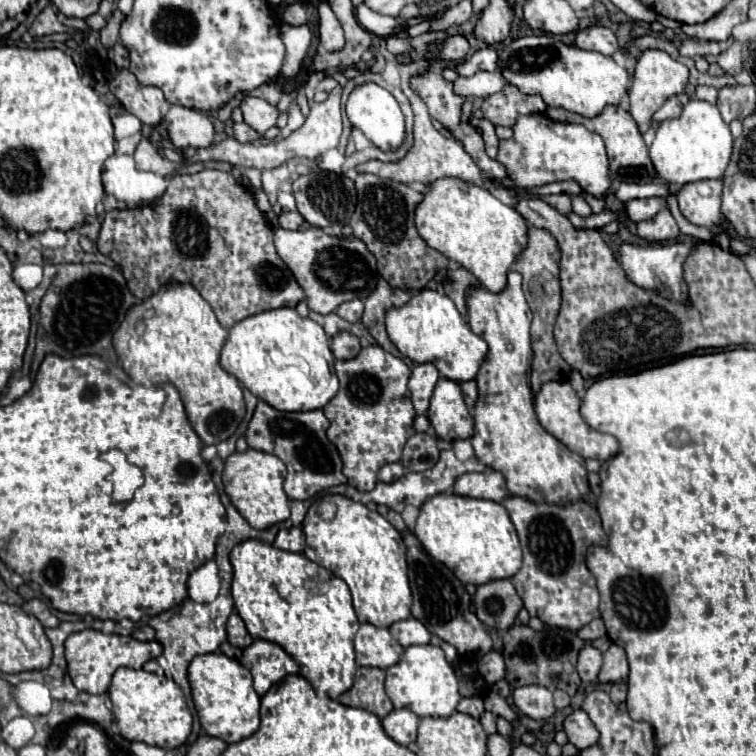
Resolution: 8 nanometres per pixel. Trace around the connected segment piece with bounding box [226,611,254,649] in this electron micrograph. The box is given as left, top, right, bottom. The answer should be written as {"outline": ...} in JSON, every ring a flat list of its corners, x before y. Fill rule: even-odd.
{"outline":[[234,611,226,623,226,633,228,633,228,641,234,645,234,647,248,647,254,639,250,637,250,633,246,633,246,627,244,627,244,621,238,617,238,613]]}

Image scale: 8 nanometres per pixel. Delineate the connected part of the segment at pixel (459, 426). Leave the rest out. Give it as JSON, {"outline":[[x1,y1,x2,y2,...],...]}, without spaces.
{"outline":[[440,379,430,399,428,419,438,437,444,441,470,439,474,433,474,419,464,403,460,385,450,379]]}

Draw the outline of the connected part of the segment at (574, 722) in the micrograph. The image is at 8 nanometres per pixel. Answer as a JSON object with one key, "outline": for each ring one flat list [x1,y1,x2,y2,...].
{"outline":[[582,709,572,711,564,719,564,733,568,735,568,741,574,743,578,749,586,749,598,741,598,729]]}

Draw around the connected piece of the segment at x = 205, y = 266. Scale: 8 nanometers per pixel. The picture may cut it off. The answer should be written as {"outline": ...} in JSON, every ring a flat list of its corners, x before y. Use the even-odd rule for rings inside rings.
{"outline":[[204,169,194,175,172,175,168,189,150,205,136,209,108,211,100,237,98,251,110,257,126,277,128,289,138,299,148,299,166,283,190,283,212,305,220,325,230,329,234,323,278,307,296,307,304,299,304,291,296,283,292,271,278,257,272,229,258,211,252,191,240,185,232,173]]}

